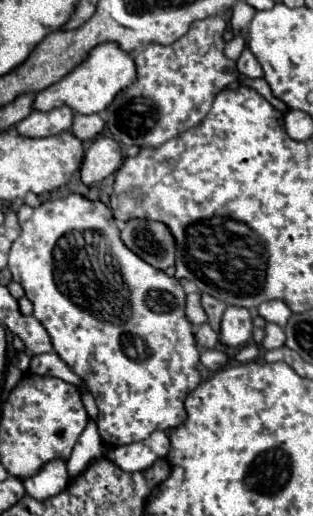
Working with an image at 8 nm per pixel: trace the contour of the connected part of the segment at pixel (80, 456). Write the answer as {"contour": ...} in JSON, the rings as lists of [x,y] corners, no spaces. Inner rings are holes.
{"contour":[[[89,422],[85,432],[79,436],[73,452],[71,452],[71,458],[67,460],[67,472],[69,472],[69,478],[75,480],[77,476],[81,476],[89,464],[101,456],[105,456],[107,452],[107,444],[101,440],[99,432],[97,432],[97,426],[95,422]]]}

